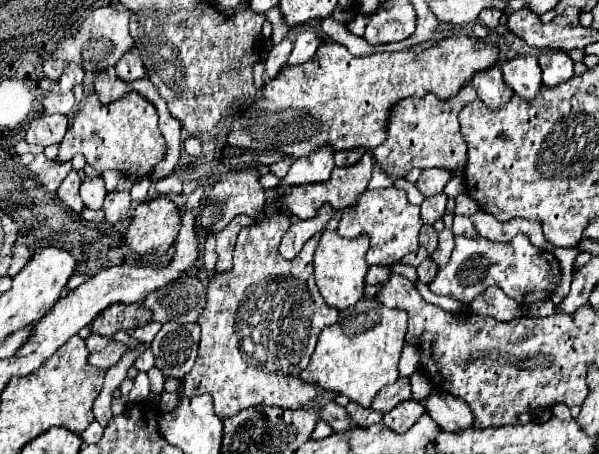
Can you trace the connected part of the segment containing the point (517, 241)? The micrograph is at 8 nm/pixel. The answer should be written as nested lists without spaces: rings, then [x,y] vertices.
[[[517,234],[511,242],[491,242],[487,238],[467,238],[455,236],[455,248],[445,266],[437,270],[437,276],[429,284],[433,294],[451,296],[465,304],[471,304],[485,288],[499,286],[509,298],[513,298],[519,306],[545,300],[559,286],[561,268],[557,258],[547,252],[531,246],[525,234]]]

